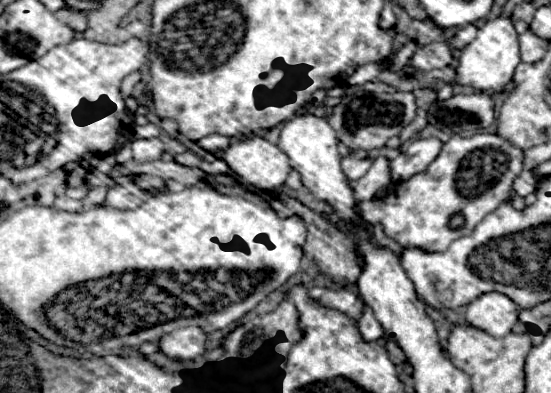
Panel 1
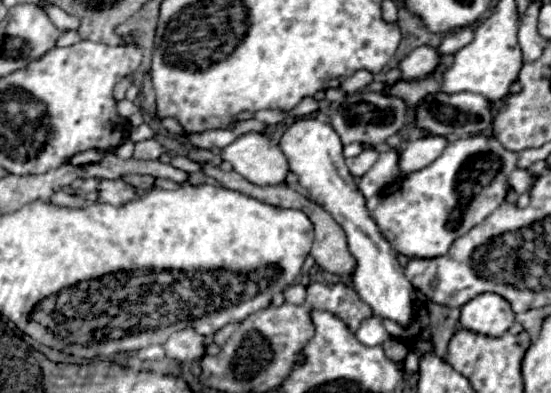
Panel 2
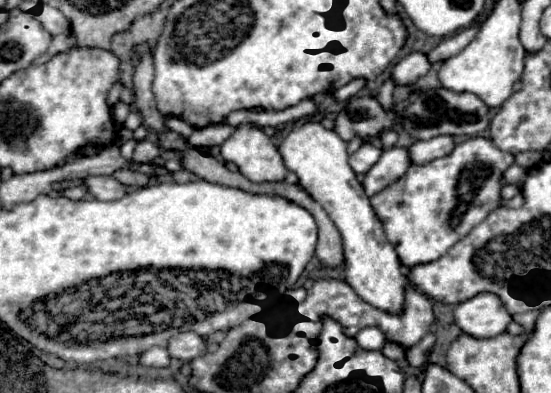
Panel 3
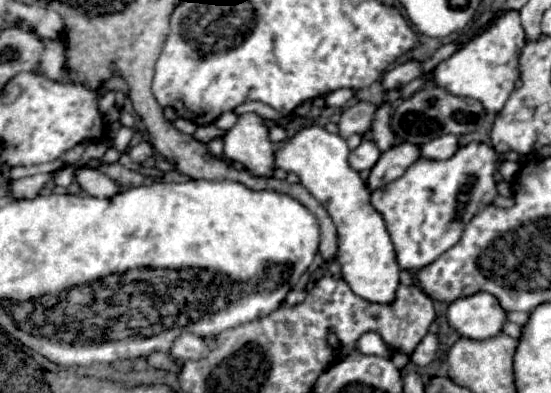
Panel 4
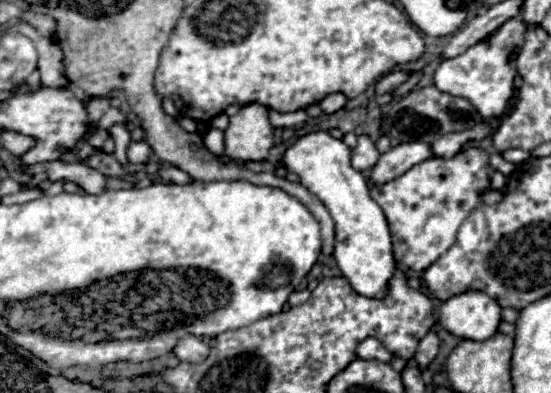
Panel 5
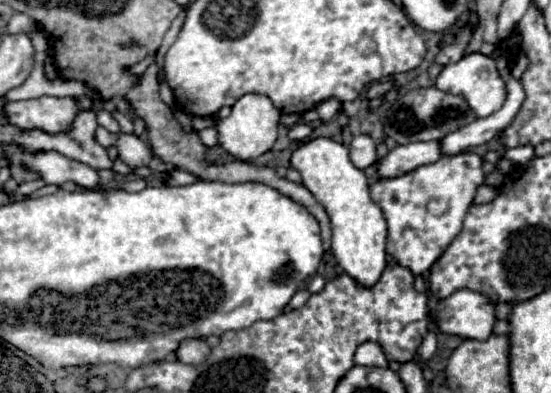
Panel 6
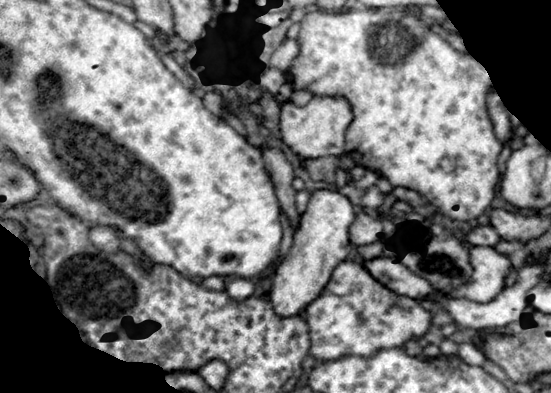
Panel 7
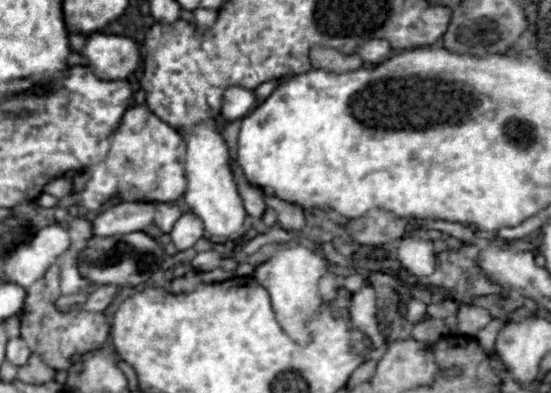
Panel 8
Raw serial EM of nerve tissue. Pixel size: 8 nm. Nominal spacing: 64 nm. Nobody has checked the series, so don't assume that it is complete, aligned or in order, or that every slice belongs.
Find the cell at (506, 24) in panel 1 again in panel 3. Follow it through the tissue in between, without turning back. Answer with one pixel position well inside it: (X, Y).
(488, 67)

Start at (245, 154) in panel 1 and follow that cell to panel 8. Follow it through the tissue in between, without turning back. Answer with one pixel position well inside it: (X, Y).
(290, 276)

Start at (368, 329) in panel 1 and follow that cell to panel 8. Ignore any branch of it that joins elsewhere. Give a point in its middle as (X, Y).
(204, 16)

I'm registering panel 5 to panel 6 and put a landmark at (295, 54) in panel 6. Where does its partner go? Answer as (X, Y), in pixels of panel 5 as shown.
(295, 54)

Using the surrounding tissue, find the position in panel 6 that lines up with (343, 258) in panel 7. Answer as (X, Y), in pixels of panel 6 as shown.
(366, 186)

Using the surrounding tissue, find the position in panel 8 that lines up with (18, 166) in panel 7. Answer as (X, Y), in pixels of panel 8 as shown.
(487, 47)

